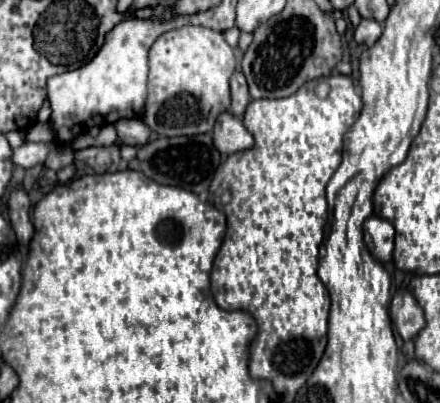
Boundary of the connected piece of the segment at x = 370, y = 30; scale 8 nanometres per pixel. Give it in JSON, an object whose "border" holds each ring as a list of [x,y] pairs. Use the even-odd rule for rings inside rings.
{"border":[[[361,19],[361,23],[355,29],[355,41],[359,45],[371,47],[381,37],[381,33],[383,33],[383,27],[377,21],[373,21],[373,19]]]}

